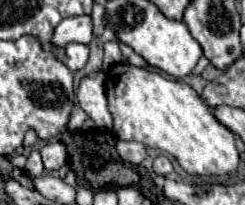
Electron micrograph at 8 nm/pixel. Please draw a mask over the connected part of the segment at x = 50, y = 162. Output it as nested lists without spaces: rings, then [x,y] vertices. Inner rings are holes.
[[[49,141],[41,149],[41,159],[45,165],[45,171],[57,171],[67,163],[67,151],[61,141]]]

